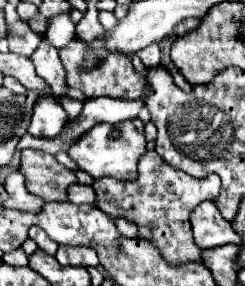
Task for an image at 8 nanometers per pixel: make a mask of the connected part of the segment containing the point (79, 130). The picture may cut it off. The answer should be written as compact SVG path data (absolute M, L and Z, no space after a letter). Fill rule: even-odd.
M97 97L87 99L83 103L83 111L75 121L69 121L63 131L53 139L35 139L29 135L23 135L16 146L16 152L26 148L43 149L45 153L57 155L59 151L69 151L73 141L83 137L91 127L97 123L119 123L127 121L129 117L137 117L139 109L143 107L143 101L117 101L111 97Z

